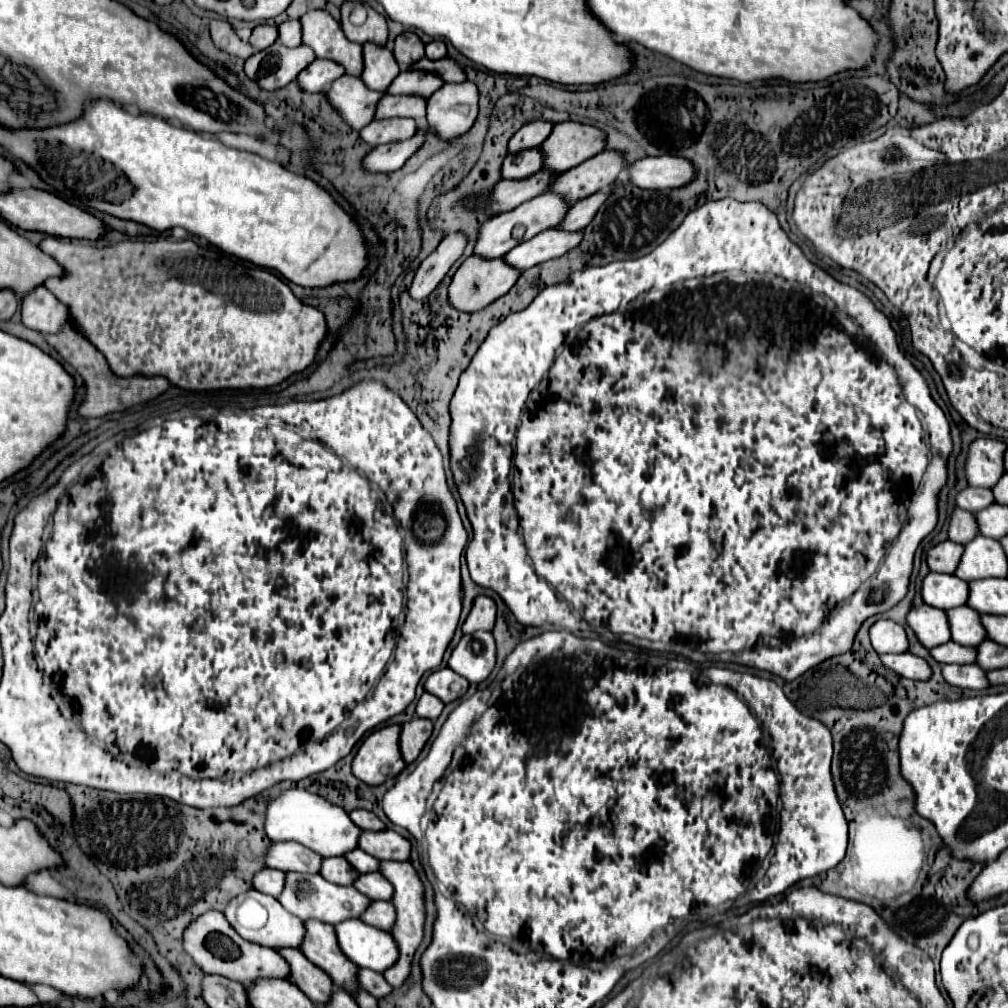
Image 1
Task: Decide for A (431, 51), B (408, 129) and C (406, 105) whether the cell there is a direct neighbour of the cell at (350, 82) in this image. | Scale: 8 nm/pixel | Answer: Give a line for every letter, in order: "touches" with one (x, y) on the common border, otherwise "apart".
A: apart
B: touches (367, 124)
C: touches (377, 106)

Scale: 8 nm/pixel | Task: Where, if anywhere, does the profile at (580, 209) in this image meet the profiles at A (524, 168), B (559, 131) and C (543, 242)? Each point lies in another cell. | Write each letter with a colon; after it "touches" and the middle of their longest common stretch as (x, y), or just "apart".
A: apart
B: apart
C: touches (568, 230)

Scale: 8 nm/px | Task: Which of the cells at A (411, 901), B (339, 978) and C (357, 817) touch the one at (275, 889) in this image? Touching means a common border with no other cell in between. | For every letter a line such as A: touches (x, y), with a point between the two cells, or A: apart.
A: apart
B: apart
C: apart

